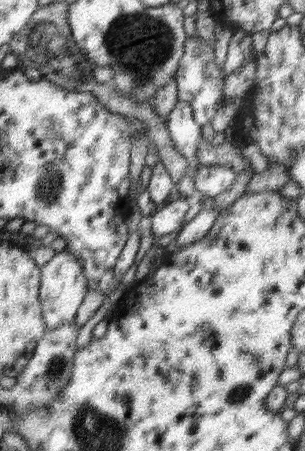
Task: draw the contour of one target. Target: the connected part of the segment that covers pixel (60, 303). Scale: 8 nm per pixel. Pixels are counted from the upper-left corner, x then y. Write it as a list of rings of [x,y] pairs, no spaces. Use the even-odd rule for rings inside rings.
[[[67,250],[56,252],[54,257],[41,268],[39,300],[45,330],[51,331],[74,321],[78,307],[81,306],[89,289],[79,260]]]

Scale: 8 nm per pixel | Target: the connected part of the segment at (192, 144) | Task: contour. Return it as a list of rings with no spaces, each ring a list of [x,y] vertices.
[[[179,100],[174,108],[167,116],[167,129],[171,141],[174,142],[176,150],[186,158],[188,168],[186,174],[182,178],[181,190],[186,195],[190,195],[193,191],[193,176],[196,171],[202,168],[198,161],[198,148],[202,142],[202,134],[200,126],[193,119],[193,110],[188,102]]]

